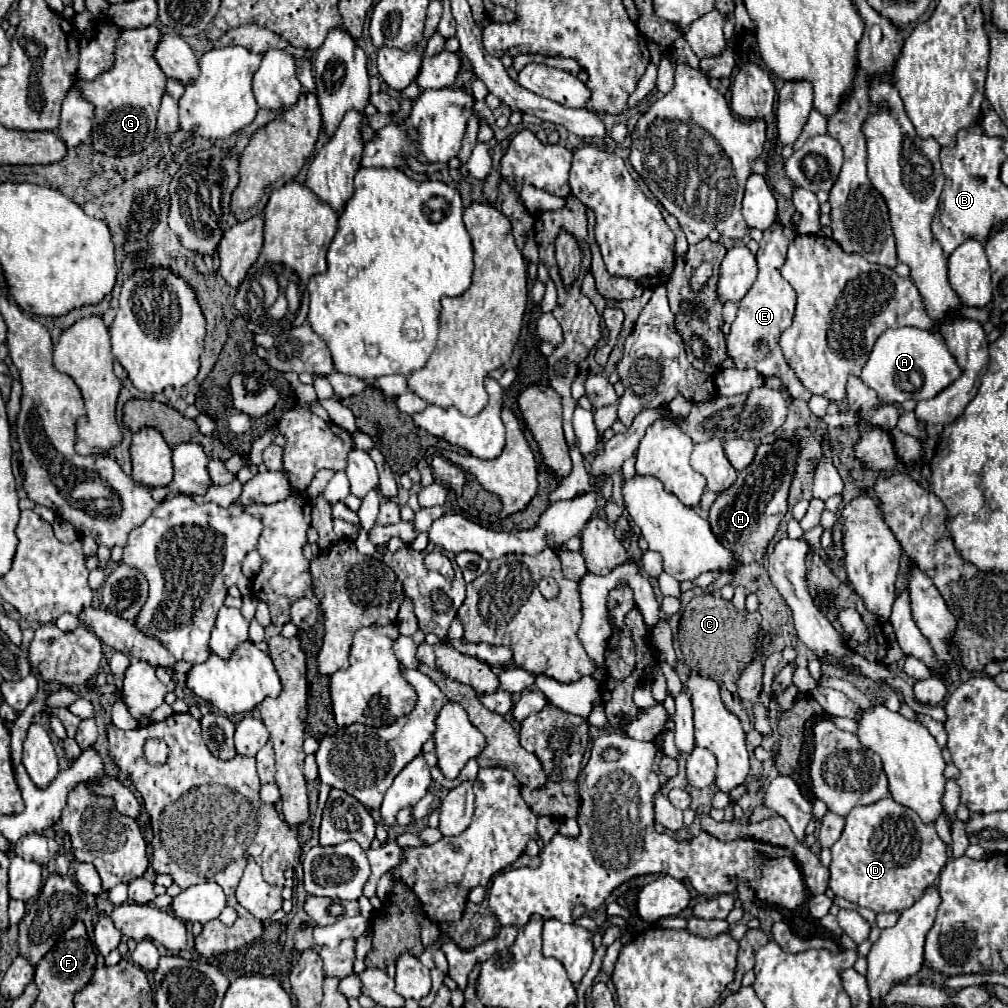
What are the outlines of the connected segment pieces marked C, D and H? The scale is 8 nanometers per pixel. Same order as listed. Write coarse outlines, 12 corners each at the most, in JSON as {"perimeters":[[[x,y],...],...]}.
{"perimeters":[[[704,594],[682,614],[678,642],[724,706],[752,724],[736,680],[752,662],[760,612]],[[882,798],[830,848],[834,896],[902,912],[940,876],[934,826]],[[760,444],[708,524],[736,564],[760,562],[788,510],[800,444]]]}

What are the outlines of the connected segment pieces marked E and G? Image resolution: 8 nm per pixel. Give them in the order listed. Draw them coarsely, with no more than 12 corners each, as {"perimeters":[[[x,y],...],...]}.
{"perimeters":[[[792,228],[760,240],[758,280],[726,336],[734,366],[778,376],[796,400],[812,392],[778,344],[796,292],[780,276]],[[156,26],[122,30],[114,64],[76,80],[94,104],[92,148],[142,152],[166,76]]]}

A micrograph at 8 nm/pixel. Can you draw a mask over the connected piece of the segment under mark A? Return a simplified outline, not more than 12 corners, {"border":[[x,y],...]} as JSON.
{"border":[[892,328],[862,382],[886,404],[928,400],[962,376],[938,330]]}

